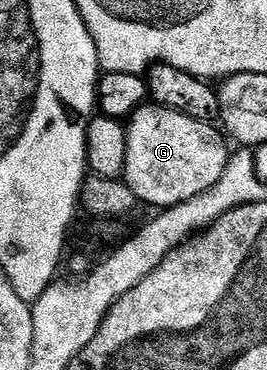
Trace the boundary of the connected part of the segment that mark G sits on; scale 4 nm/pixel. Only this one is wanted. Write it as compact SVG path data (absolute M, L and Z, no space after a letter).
M157 104L141 106L136 113L131 114L126 126L126 135L128 160L124 180L128 188L132 188L139 203L146 205L147 202L150 206L158 206L154 208L175 206L184 200L192 200L192 196L200 196L200 192L208 192L208 188L212 188L212 184L216 184L216 180L224 176L224 168L232 153L231 147L226 147L227 139L217 125L192 120L192 116L184 116Z

